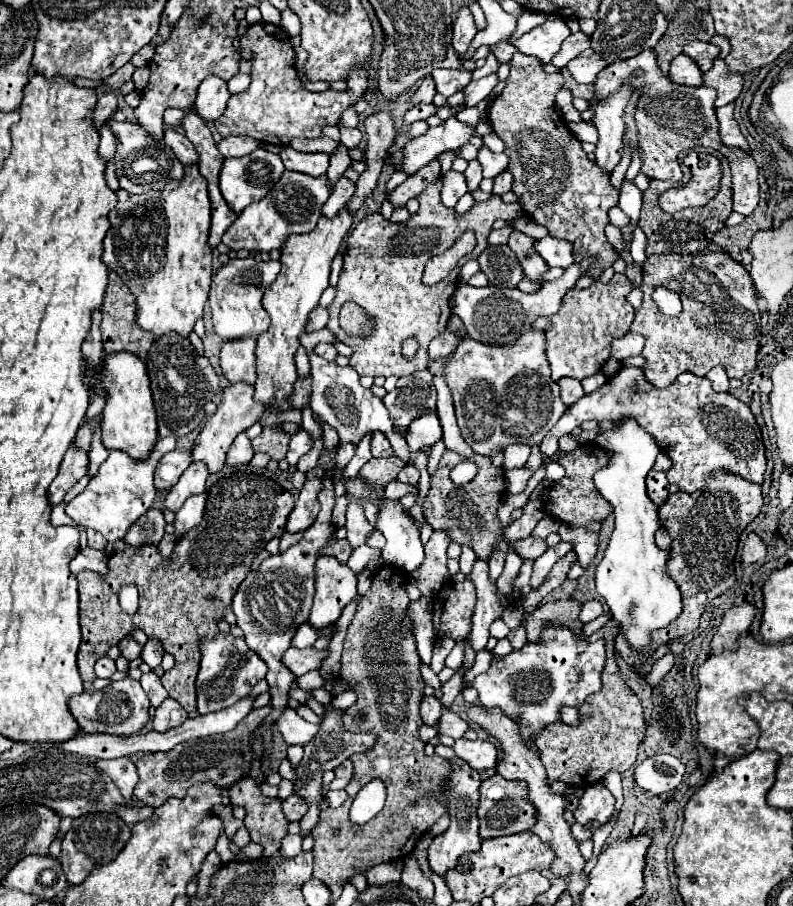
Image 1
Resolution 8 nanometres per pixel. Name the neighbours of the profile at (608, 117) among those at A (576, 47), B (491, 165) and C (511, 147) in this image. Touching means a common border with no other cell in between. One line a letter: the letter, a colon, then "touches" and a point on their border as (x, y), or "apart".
A: apart
B: apart
C: touches (600, 168)

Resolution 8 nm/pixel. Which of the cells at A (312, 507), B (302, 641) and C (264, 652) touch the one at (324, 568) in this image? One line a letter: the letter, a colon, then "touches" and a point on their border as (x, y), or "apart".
A: apart
B: touches (312, 625)
C: touches (314, 576)

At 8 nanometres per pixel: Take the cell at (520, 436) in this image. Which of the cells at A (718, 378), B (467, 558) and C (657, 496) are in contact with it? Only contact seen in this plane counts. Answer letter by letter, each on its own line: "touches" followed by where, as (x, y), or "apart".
A: apart
B: apart
C: apart

